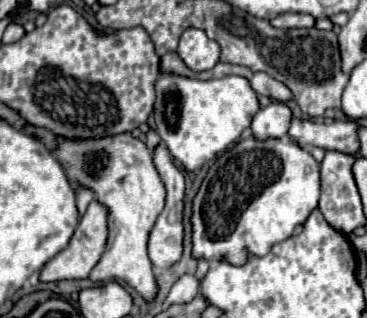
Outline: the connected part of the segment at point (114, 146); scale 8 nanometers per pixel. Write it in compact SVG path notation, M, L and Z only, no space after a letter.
M118 133L98 139L70 139L56 135L56 147L52 155L64 167L74 191L92 189L98 203L108 209L108 241L106 249L90 273L94 283L106 283L112 279L126 281L142 297L152 299L156 295L156 279L146 253L148 233L154 227L156 217L166 203L166 187L150 159L150 149L144 141L130 133Z

